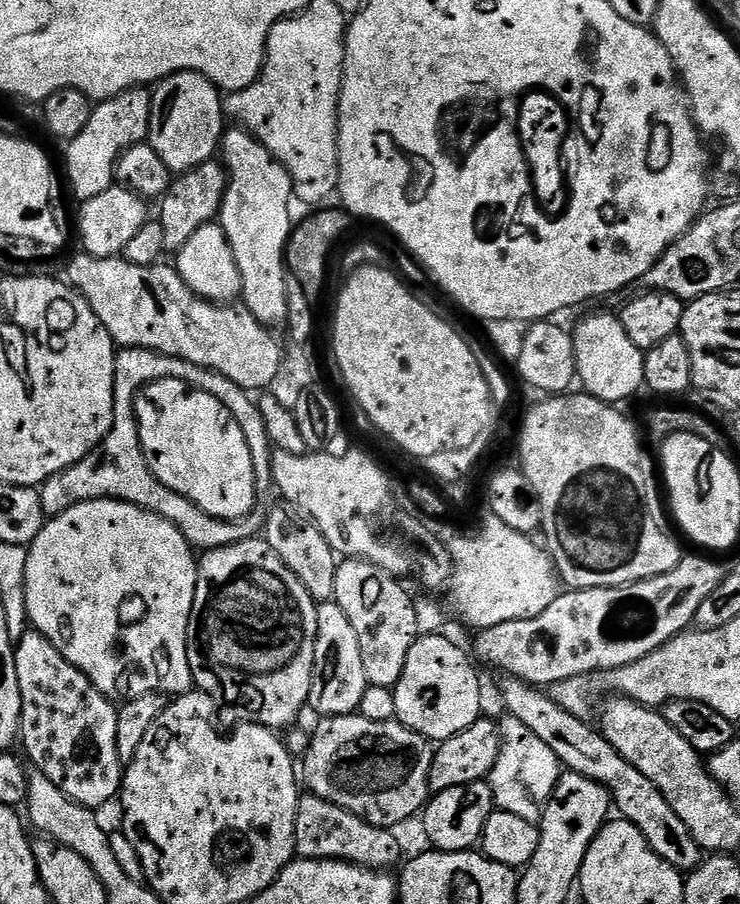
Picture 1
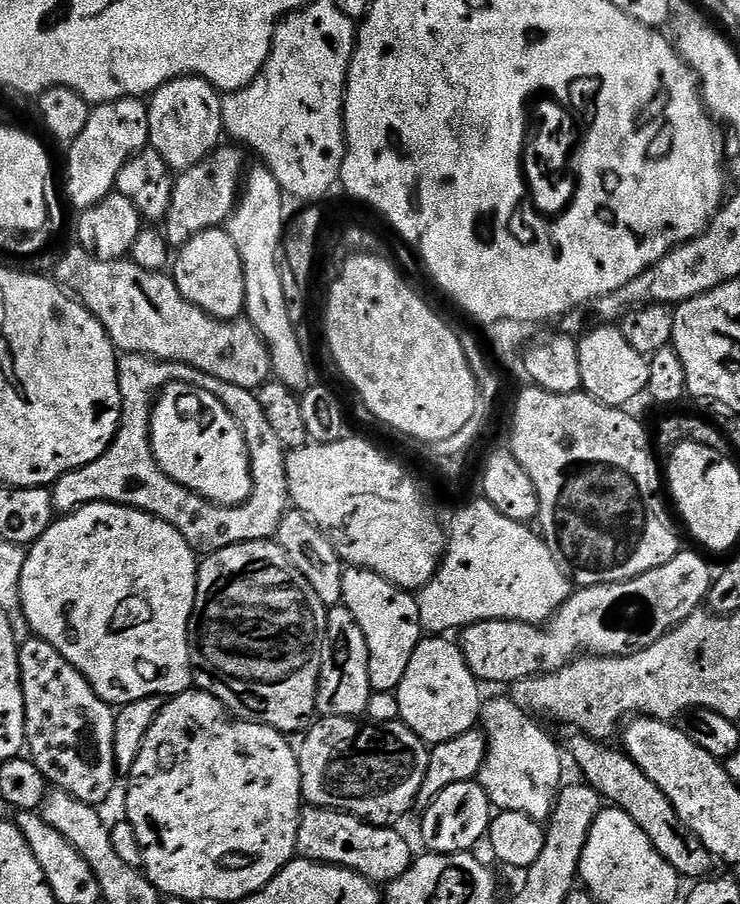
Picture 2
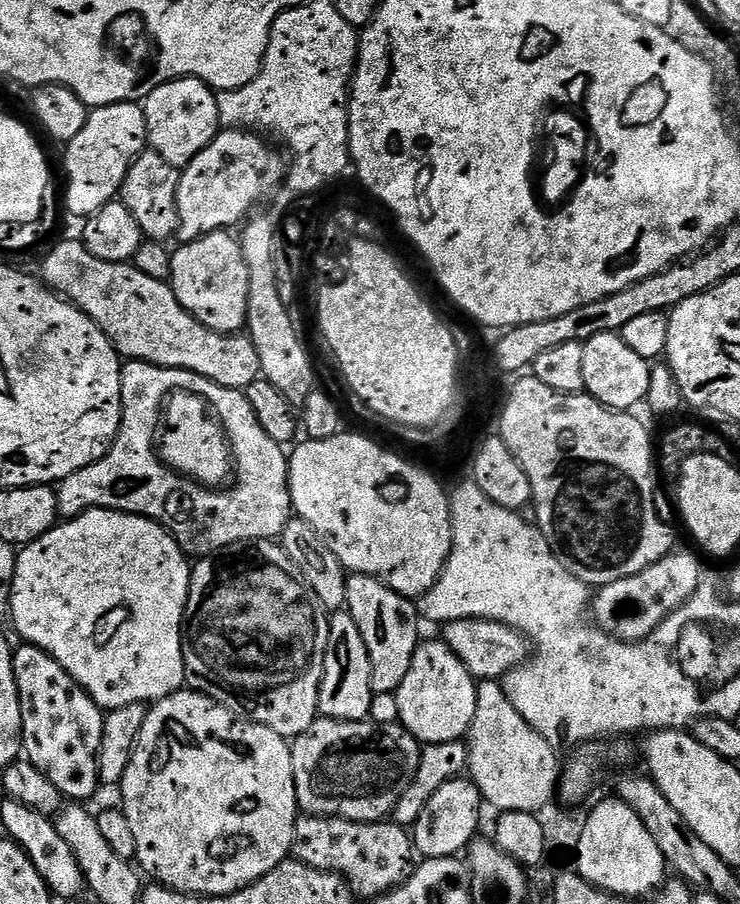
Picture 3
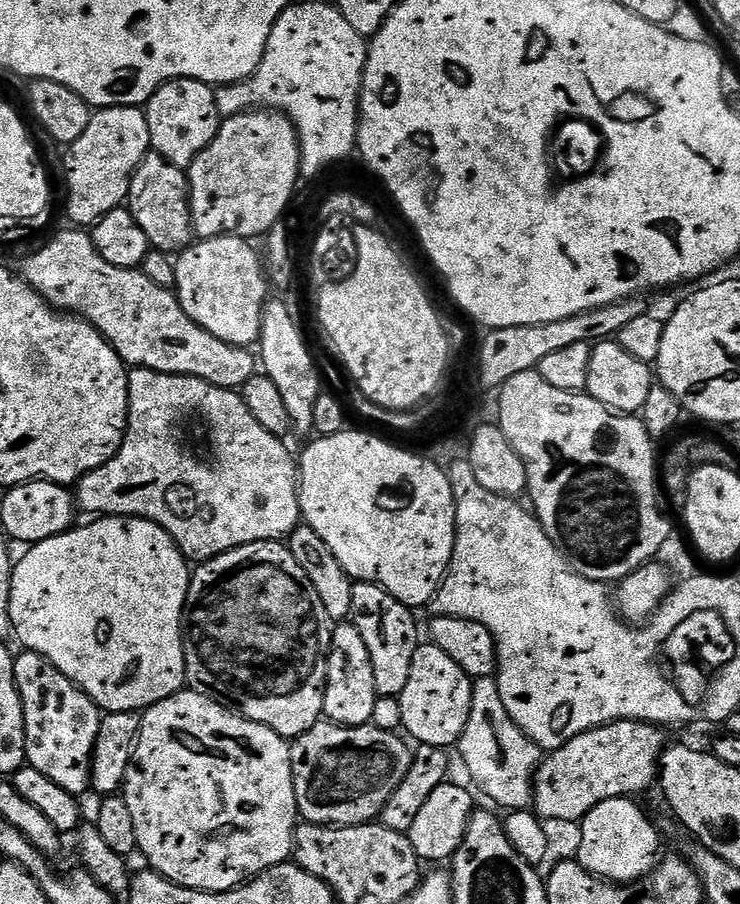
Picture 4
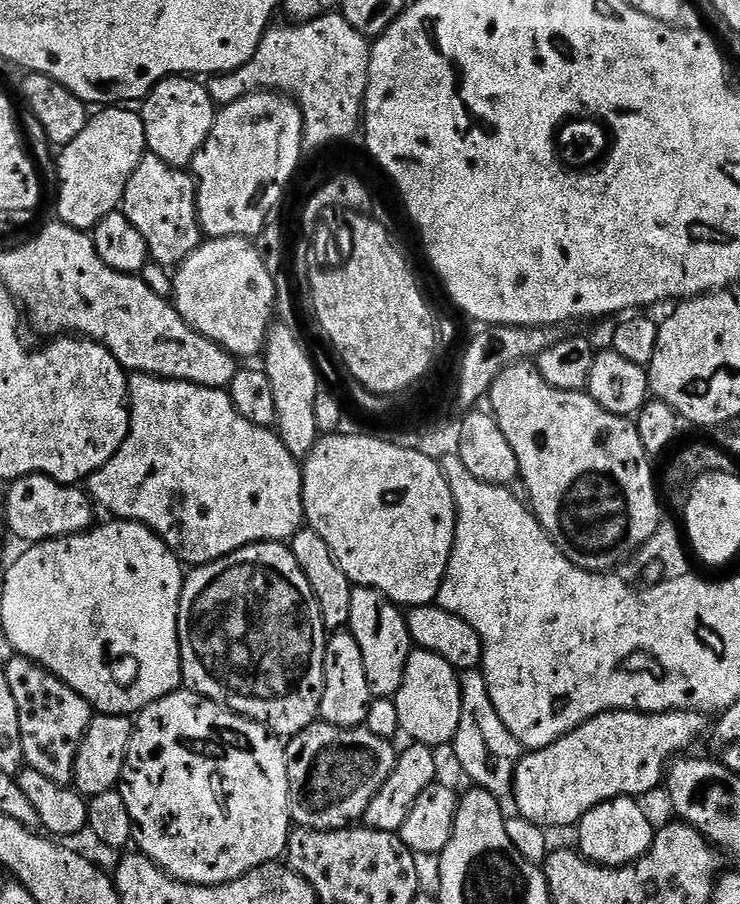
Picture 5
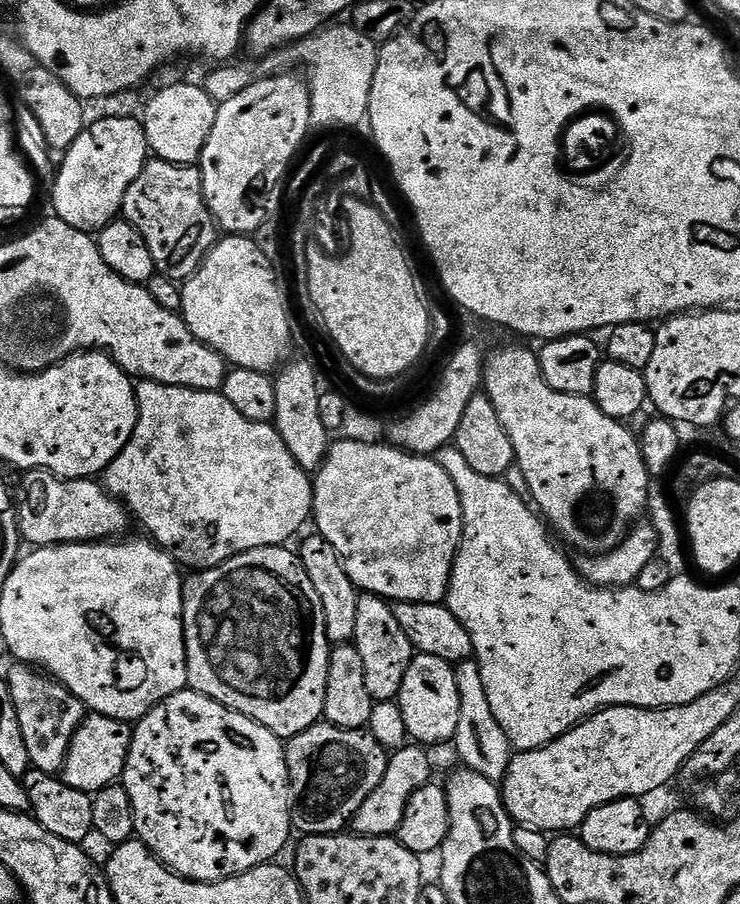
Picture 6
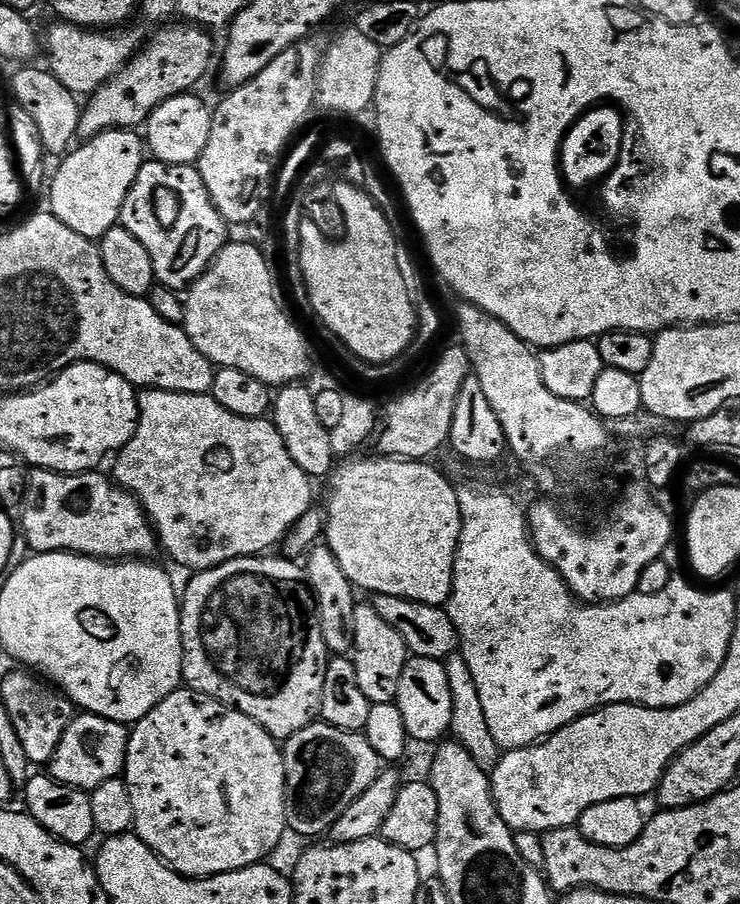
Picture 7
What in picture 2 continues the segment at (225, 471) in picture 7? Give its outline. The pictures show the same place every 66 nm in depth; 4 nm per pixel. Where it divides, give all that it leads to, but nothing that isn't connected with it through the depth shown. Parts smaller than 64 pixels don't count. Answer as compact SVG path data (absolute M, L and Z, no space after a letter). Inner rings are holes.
M137 352L121 355L116 365L122 398L120 429L116 431L110 447L94 462L66 473L51 485L53 513L67 514L84 504L97 502L125 504L128 508L137 508L170 522L170 526L174 526L174 530L186 538L192 551L197 554L217 552L247 540L273 539L285 512L290 508L288 479L284 469L286 449L271 429L255 391L222 382L189 364L153 360L150 356L139 356ZM170 384L189 384L198 390L206 390L206 394L214 394L214 398L218 398L218 402L222 402L222 406L226 406L228 413L238 422L248 447L248 460L252 464L252 493L245 504L226 508L210 502L174 482L157 466L150 439L152 405L158 393Z

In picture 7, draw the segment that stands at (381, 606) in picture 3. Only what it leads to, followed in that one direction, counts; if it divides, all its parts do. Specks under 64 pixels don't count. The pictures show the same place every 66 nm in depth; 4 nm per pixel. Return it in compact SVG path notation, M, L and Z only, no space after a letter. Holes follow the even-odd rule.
M357 603L354 610L354 646L350 659L358 670L358 686L362 686L362 694L374 704L391 704L398 694L398 682L402 678L402 670L410 659L406 642L402 642L402 634L394 630L394 626L382 619L371 606L371 603Z

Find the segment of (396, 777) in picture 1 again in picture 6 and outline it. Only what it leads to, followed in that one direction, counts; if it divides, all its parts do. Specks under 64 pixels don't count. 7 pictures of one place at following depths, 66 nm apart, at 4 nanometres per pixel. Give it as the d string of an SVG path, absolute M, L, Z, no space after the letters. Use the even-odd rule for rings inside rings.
M317 722L302 734L291 737L286 744L288 757L288 809L292 827L304 836L331 836L345 831L352 815L374 794L374 786L382 782L388 769L389 753L371 734L354 728L336 728L327 722Z

